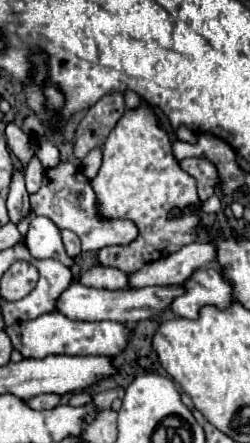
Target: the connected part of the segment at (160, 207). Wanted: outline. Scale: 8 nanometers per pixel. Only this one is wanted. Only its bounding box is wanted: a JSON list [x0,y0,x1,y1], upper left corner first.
[90,104,200,274]

